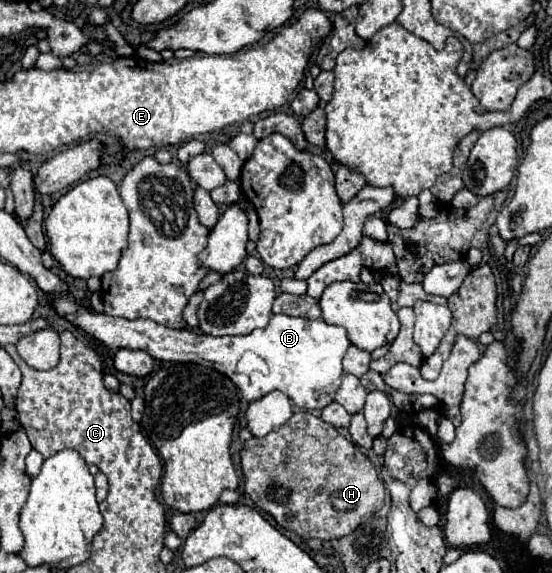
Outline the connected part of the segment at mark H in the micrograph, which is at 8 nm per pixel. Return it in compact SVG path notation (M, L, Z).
M295 412L281 430L263 438L251 438L241 448L241 470L245 492L253 504L271 514L275 522L287 530L295 530L301 538L337 540L351 534L357 526L369 522L385 502L385 486L373 462L359 452L355 444L345 440L331 424L309 412Z

